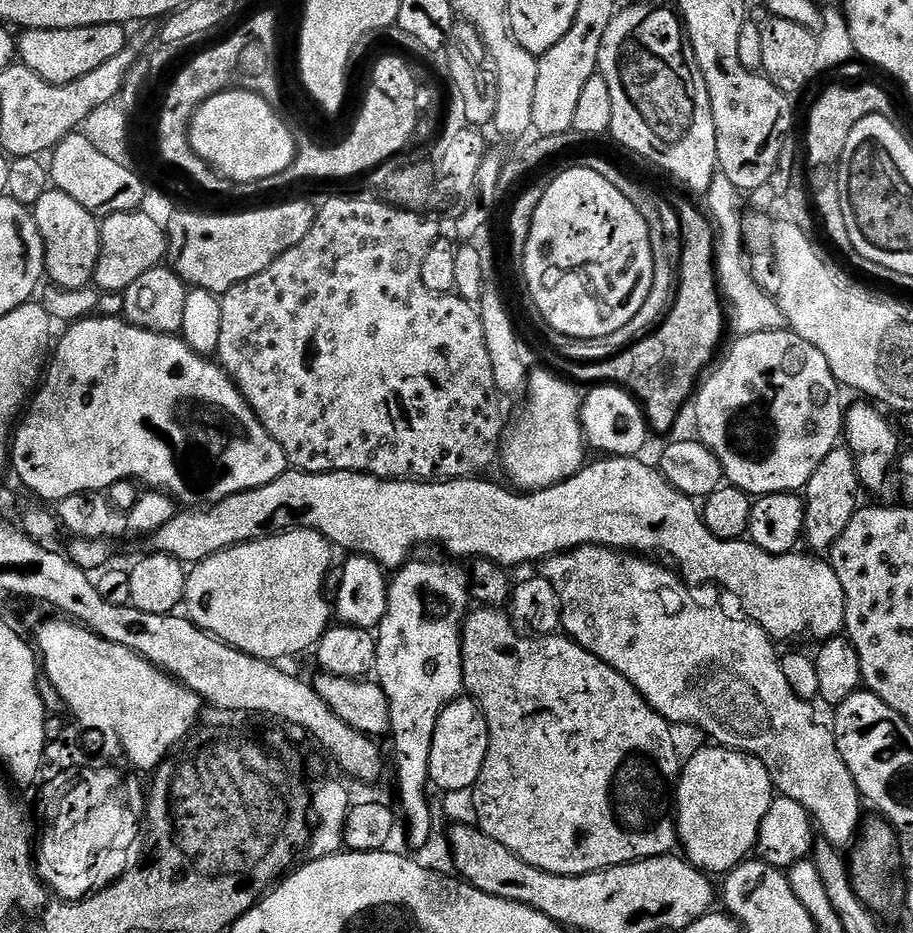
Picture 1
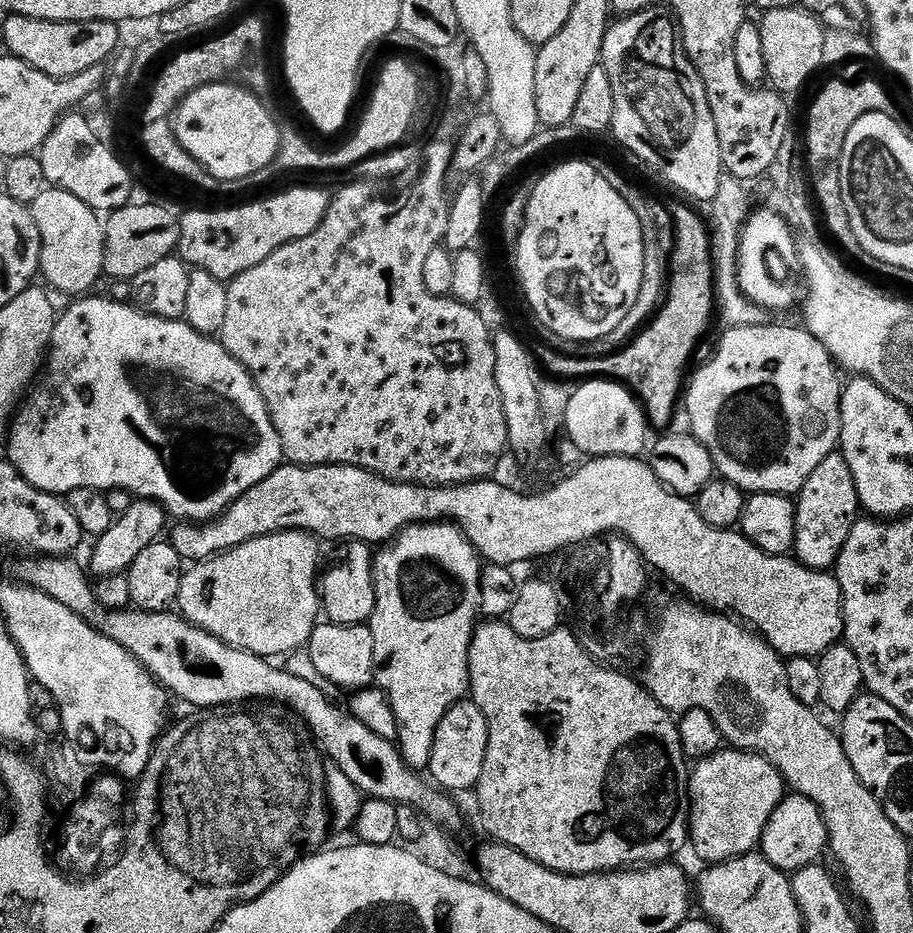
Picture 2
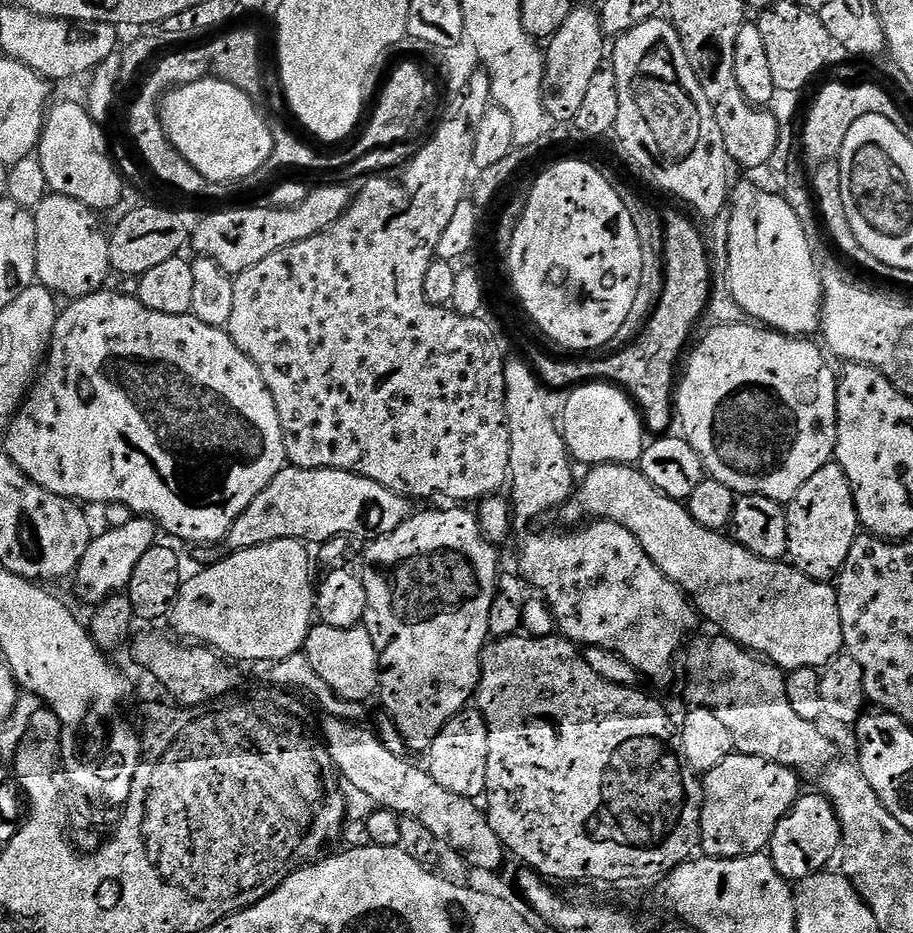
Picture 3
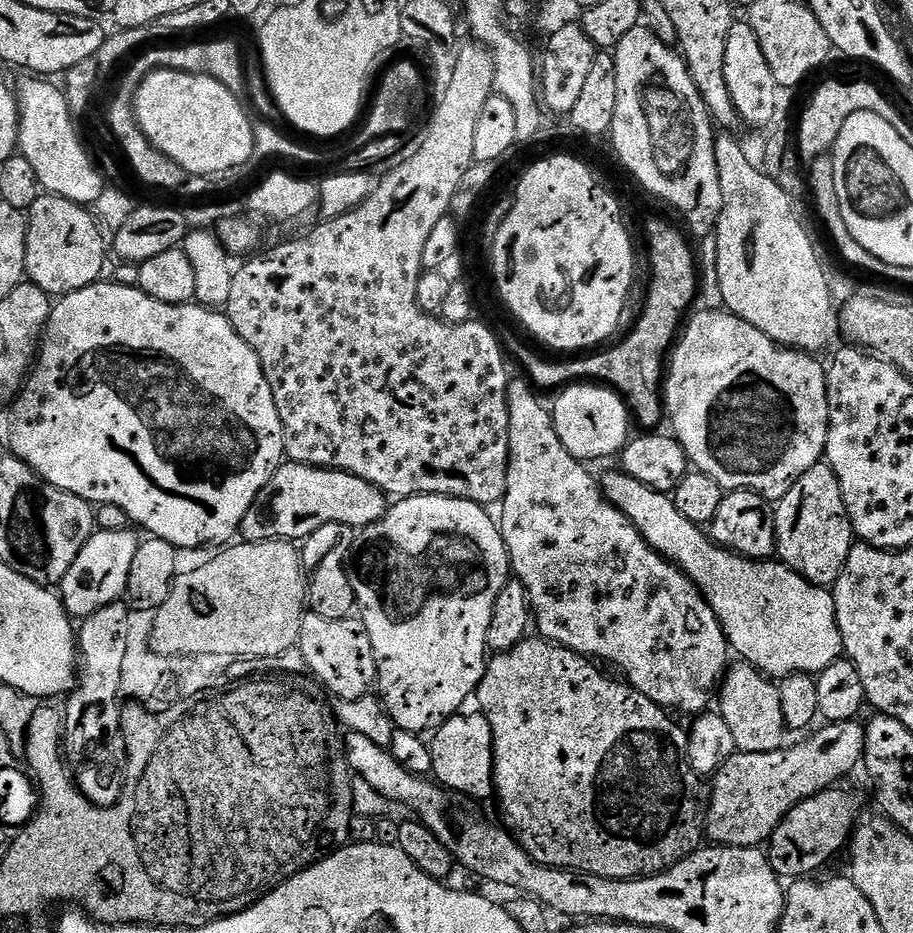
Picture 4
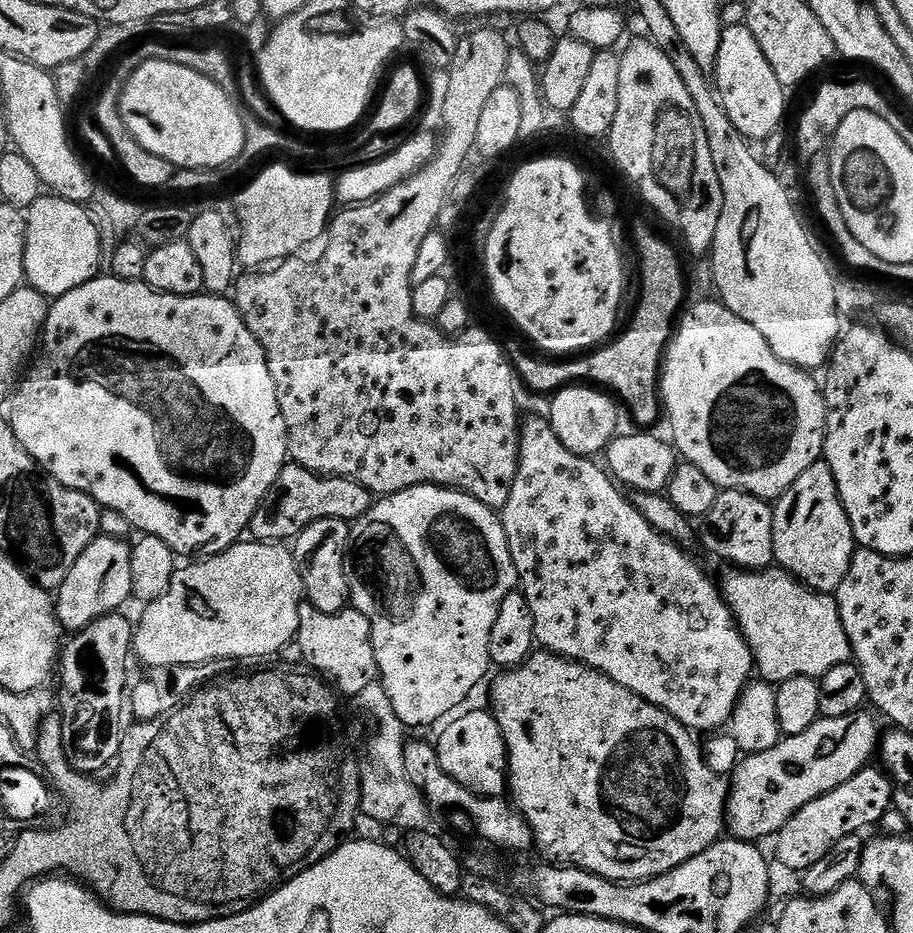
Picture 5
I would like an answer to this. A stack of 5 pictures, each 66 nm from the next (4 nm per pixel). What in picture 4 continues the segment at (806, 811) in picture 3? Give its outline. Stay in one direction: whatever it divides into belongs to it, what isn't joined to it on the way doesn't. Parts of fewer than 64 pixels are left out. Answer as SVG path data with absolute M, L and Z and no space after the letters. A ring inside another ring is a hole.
M833 786L826 792L819 792L796 806L782 818L780 825L772 831L770 839L766 844L766 855L772 864L772 869L781 878L808 878L816 872L840 847L843 849L849 843L857 823L856 800L848 792L843 792L843 787Z

